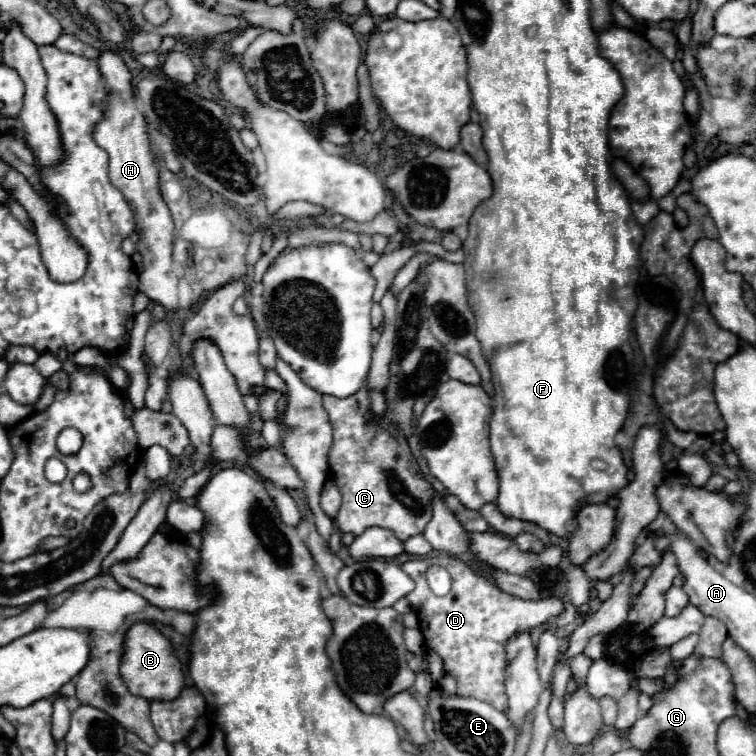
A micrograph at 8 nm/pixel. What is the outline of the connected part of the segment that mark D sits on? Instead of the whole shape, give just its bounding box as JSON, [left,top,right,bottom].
[402,554,564,710]

